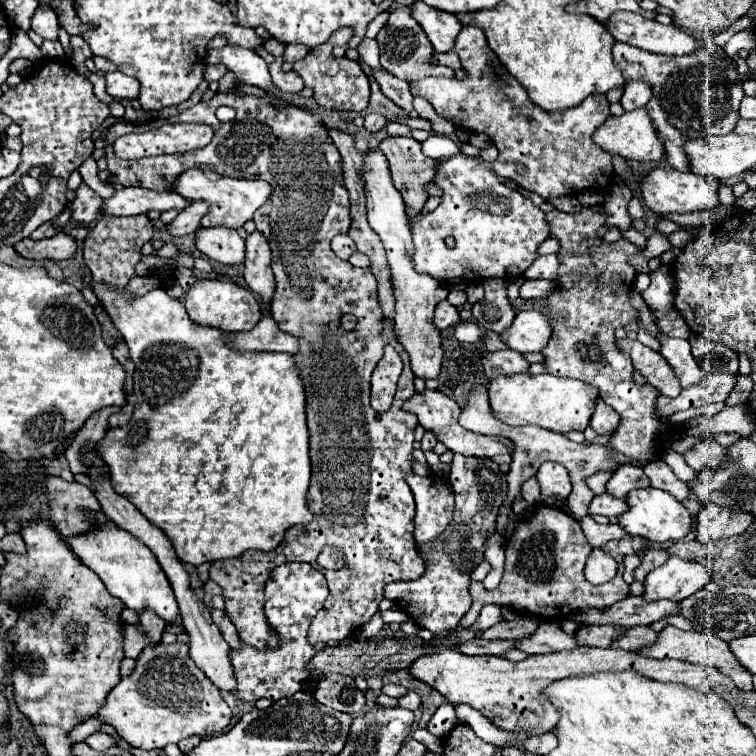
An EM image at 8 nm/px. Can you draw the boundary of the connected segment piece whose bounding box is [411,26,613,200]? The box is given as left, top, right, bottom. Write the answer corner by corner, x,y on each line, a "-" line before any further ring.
465,26
453,48
463,64
465,78
423,78
411,84
413,96
423,96
431,106
453,122
457,128
471,132
483,132
499,150
499,158
493,162
493,170
501,178
515,180
521,188
539,196
559,198
569,192
581,190
607,190
611,182
613,164
607,152
603,152
591,140
593,132
610,115
605,94
593,94
581,102
581,106
557,112
545,112
533,104
525,88
509,74
499,62
497,54
487,44
481,28

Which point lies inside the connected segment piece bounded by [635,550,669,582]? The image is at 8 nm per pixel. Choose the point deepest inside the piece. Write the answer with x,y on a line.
652,559

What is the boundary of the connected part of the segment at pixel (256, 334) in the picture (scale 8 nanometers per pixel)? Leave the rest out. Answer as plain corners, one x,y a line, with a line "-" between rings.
263,316
261,322
247,332
225,334
227,344
239,352
287,352
295,354
299,350
297,338
277,330
277,324
271,316

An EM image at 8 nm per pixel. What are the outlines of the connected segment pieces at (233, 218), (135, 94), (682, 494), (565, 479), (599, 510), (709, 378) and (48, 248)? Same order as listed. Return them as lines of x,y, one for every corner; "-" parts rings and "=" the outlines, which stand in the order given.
187,170
177,178
173,184
173,190
181,194
189,204
203,200
209,202
209,214
201,218
201,226
225,226
225,228
241,228
247,220
253,218
255,210
261,208
269,196
271,196
271,186
265,180
237,180
229,176
219,176
213,174
213,170
=
109,72
107,78
107,94
121,100
135,100
139,98
139,82
123,72
=
661,458
655,460
655,462
651,462
651,464
647,464
647,466
643,466
643,472
645,472
645,476
649,478
649,482
651,482
653,488
659,488
659,490
669,492
669,494
675,496
679,502
689,496
689,486
687,486
685,482
681,482
681,480
673,474
673,470
671,470
=
543,462
537,480
541,484
541,498
539,504
551,504
557,498
565,500
571,494
571,480
567,468
557,462
=
599,494
591,500
589,504
589,514
595,516
595,514
603,514
607,518
613,518
613,516
621,516
623,512
627,510
627,504
625,500
619,500
619,498
613,498
609,494
=
725,372
708,373
705,377
705,384
685,388
681,396
657,398
657,414
665,414
667,418
679,410
689,408
701,408
711,403
724,403
733,390
736,383
736,376
=
65,232
61,234
55,234
51,238
45,238
45,240
31,240
31,238
25,238
21,242
17,242
13,246
21,256
25,258
33,258
33,260
55,260
55,262
61,262
61,260
67,260
75,254
75,240
71,236
67,236

